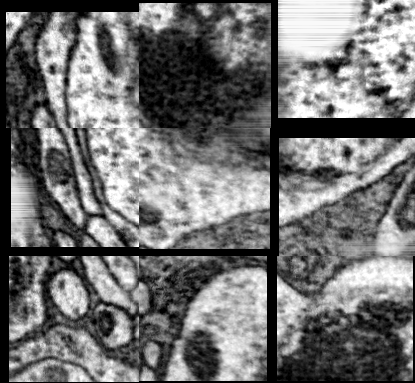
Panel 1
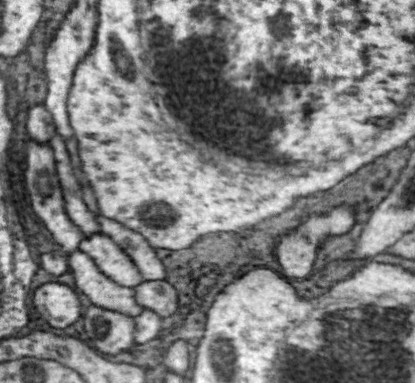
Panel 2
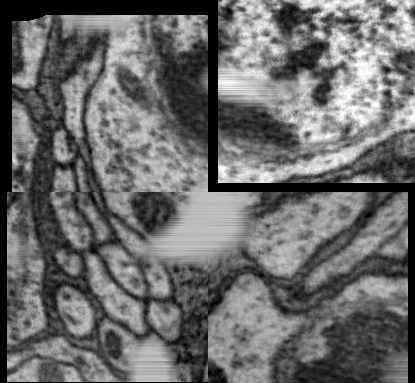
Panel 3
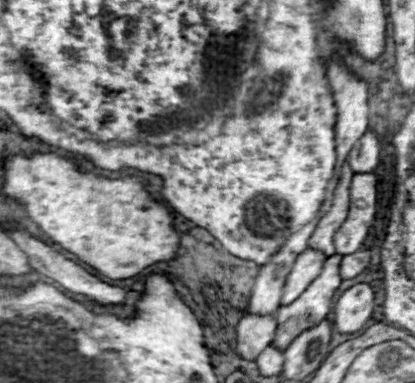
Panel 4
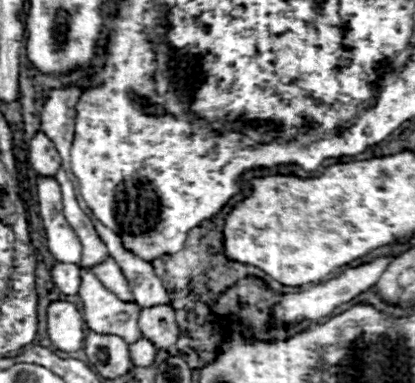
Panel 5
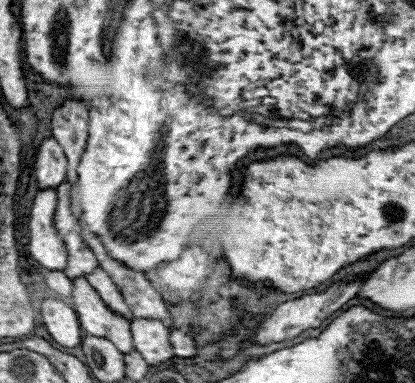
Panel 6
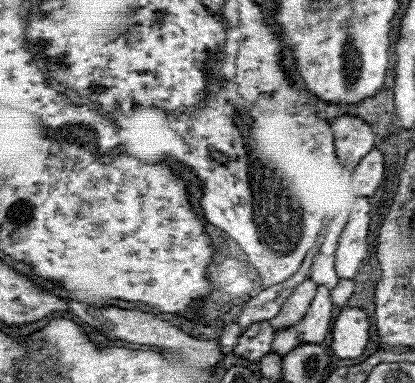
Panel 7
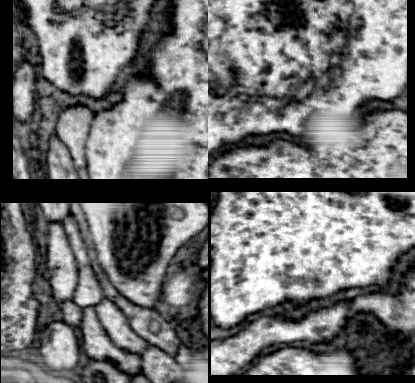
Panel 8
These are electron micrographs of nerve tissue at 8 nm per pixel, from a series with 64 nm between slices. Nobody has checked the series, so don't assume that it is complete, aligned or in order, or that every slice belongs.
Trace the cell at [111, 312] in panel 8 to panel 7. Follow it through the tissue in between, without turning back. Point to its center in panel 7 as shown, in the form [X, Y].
[295, 308]

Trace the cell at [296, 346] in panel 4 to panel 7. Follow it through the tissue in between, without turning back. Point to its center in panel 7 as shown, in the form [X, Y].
[301, 368]

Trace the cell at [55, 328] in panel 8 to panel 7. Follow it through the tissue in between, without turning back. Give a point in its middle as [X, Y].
[350, 333]

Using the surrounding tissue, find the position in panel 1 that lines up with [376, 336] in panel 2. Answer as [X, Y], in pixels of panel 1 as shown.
[375, 344]

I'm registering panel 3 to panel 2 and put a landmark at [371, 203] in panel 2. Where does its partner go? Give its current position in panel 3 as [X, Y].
[371, 196]

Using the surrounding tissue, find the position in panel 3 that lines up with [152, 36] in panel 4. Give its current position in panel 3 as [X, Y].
[262, 33]

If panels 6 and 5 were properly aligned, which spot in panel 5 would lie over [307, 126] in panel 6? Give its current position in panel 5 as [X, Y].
[307, 131]

